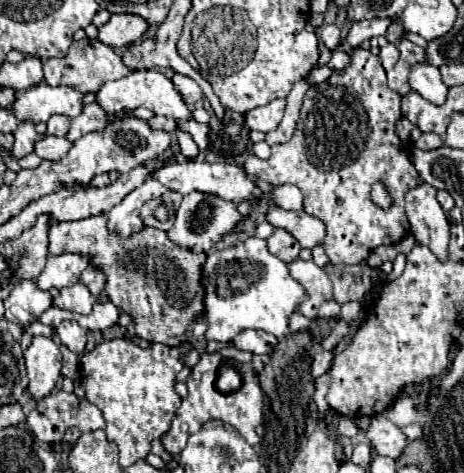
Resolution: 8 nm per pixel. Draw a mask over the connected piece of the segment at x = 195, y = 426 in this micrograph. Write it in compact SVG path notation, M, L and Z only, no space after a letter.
M203 353L201 355L201 361L193 367L189 379L187 379L187 389L189 389L189 397L183 399L181 407L177 409L173 421L171 421L171 429L161 437L161 443L163 447L171 453L171 455L179 455L181 449L185 447L185 439L187 439L187 433L195 433L201 429L201 425L209 419L221 419L229 425L233 425L251 445L257 445L259 443L259 437L255 433L255 427L263 421L262 408L263 408L263 391L261 391L260 385L255 383L255 373L251 369L251 365L245 365L241 363L239 365L239 371L243 375L243 381L245 385L241 385L239 391L235 393L219 393L217 387L215 387L215 377L217 377L217 369L219 365L223 363L221 355L217 353Z

